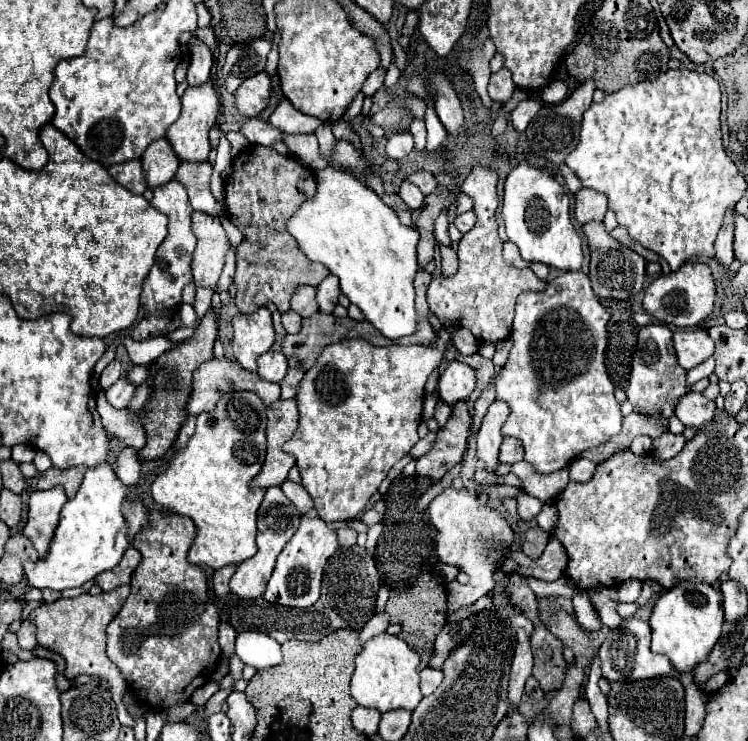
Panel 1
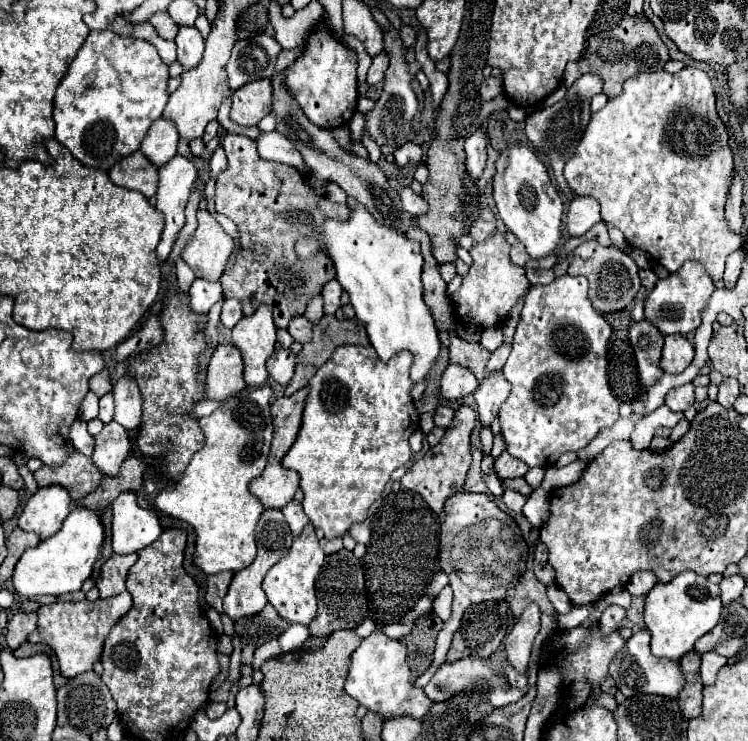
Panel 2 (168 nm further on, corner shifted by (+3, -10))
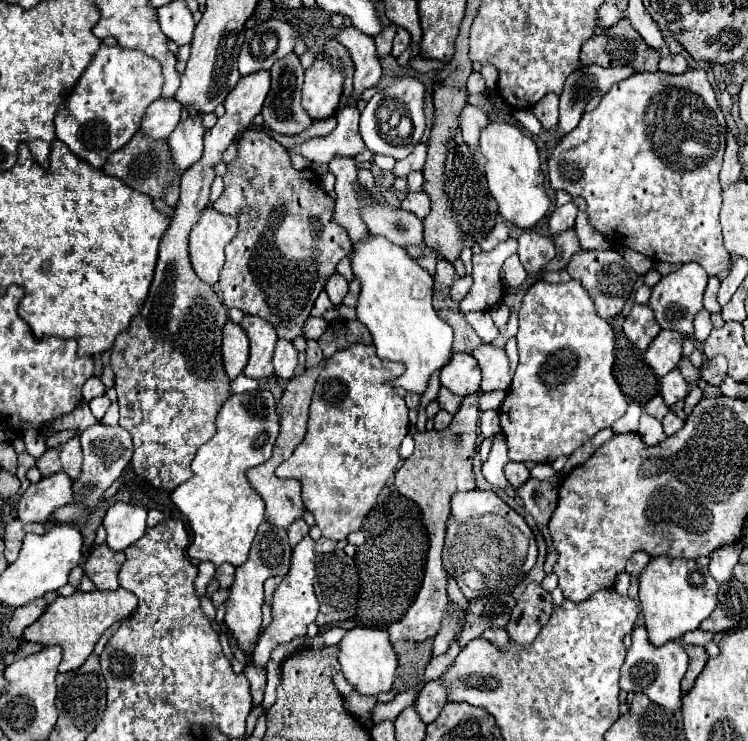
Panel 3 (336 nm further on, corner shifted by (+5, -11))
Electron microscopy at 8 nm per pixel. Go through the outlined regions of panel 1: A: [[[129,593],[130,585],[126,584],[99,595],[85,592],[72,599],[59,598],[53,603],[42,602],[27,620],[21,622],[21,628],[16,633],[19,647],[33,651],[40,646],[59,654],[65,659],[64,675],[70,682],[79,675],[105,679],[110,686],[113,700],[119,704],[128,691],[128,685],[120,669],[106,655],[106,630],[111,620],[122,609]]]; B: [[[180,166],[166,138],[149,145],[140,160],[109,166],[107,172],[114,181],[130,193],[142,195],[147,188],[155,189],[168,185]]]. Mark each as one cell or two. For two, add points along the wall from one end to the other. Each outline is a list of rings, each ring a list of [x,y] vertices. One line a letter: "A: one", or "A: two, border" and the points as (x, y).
A: two, border (28, 618), (35, 627), (35, 638), (38, 645)
B: two, border (140, 160), (143, 174), (147, 187)

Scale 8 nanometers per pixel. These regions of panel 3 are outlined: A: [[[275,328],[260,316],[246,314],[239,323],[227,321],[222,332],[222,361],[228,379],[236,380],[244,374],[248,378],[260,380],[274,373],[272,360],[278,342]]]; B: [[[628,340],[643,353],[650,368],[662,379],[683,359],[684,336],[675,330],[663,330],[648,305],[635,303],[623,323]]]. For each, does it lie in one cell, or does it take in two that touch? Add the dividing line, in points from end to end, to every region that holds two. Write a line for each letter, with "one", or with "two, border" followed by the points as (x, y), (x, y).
A: two, border (239, 323), (239, 327), (248, 340), (248, 356), (242, 371), (243, 373)
B: two, border (661, 329), (652, 341), (643, 353)

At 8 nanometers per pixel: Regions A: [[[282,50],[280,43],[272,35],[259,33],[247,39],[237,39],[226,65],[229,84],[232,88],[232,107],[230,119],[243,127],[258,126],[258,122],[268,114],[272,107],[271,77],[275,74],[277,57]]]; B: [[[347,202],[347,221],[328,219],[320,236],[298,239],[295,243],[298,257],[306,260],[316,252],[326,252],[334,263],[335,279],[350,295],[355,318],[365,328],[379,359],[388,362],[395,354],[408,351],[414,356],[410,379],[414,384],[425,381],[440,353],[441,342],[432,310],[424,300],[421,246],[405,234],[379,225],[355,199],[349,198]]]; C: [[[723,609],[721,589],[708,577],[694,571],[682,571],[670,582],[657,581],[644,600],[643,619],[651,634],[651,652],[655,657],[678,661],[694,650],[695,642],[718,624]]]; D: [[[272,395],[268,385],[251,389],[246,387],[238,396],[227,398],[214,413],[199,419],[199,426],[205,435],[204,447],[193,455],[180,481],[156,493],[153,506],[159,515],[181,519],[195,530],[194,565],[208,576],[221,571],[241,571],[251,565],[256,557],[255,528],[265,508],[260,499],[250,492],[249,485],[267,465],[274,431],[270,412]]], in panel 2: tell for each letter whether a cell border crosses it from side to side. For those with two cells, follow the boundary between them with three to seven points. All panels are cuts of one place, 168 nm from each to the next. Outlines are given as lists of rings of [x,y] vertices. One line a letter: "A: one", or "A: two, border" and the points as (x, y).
A: two, border (270, 78), (264, 77), (245, 82), (233, 92)
B: one
C: one
D: one

